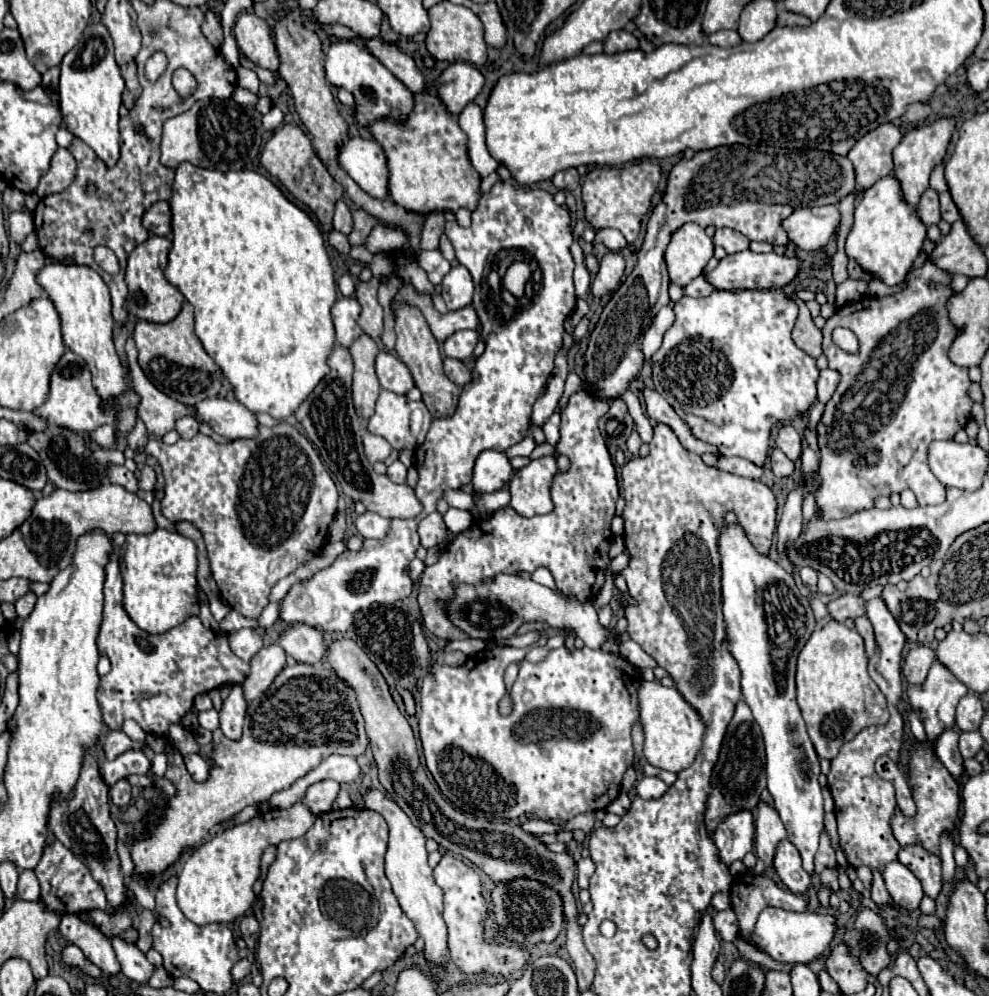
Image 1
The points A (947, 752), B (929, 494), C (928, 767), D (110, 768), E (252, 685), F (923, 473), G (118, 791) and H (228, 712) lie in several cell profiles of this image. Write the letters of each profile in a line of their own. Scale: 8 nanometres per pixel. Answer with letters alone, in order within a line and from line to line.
A
B F
C
D
E
G
H

